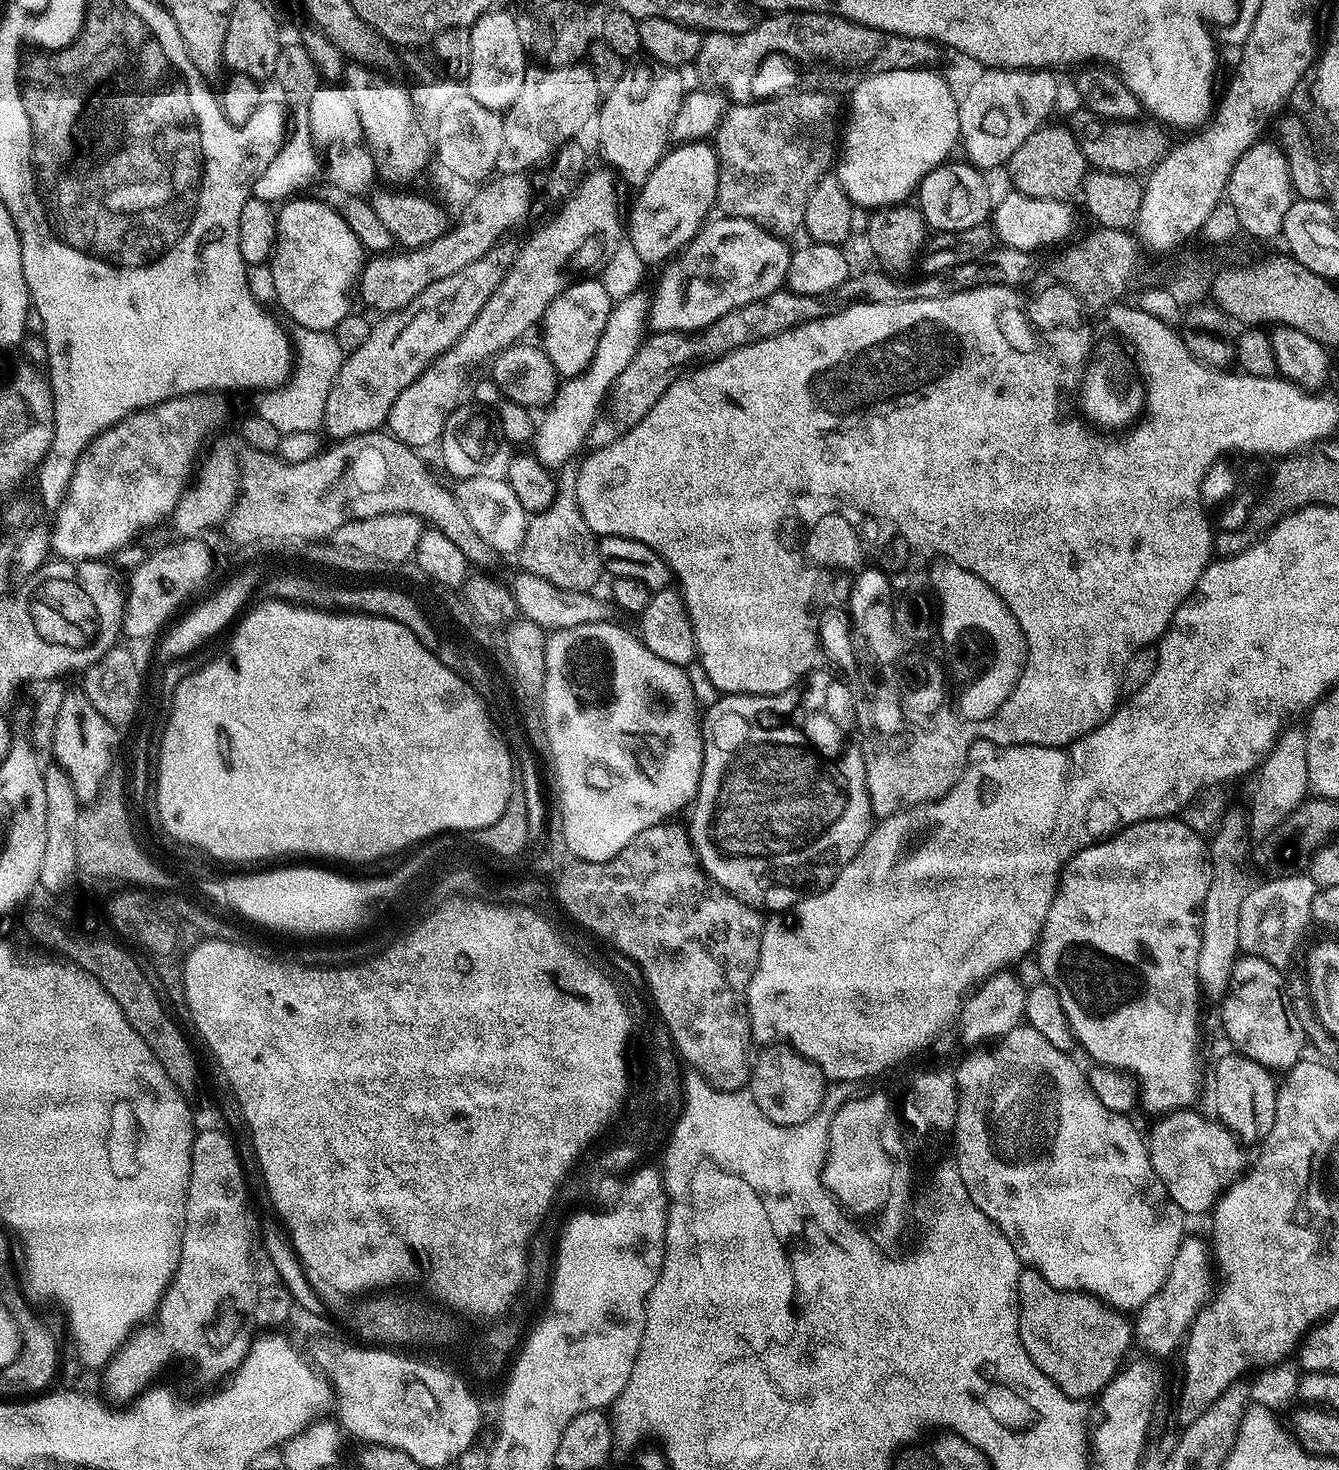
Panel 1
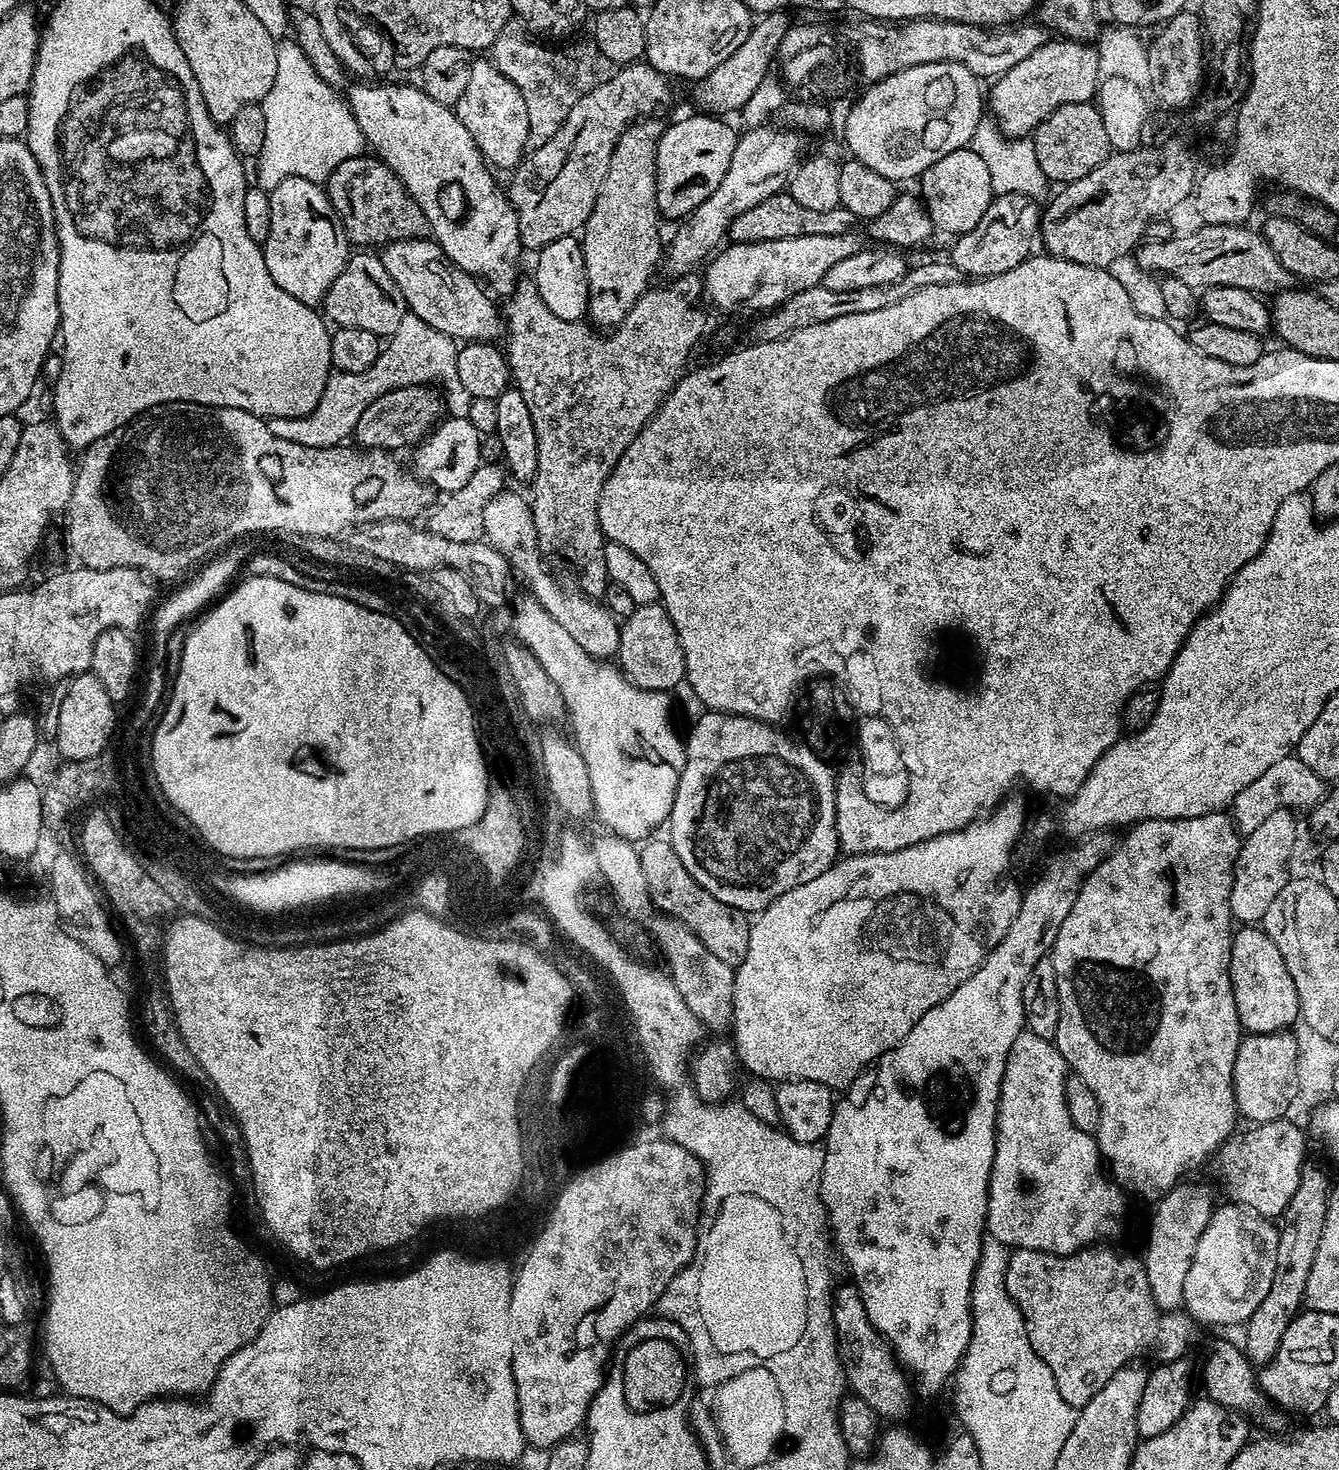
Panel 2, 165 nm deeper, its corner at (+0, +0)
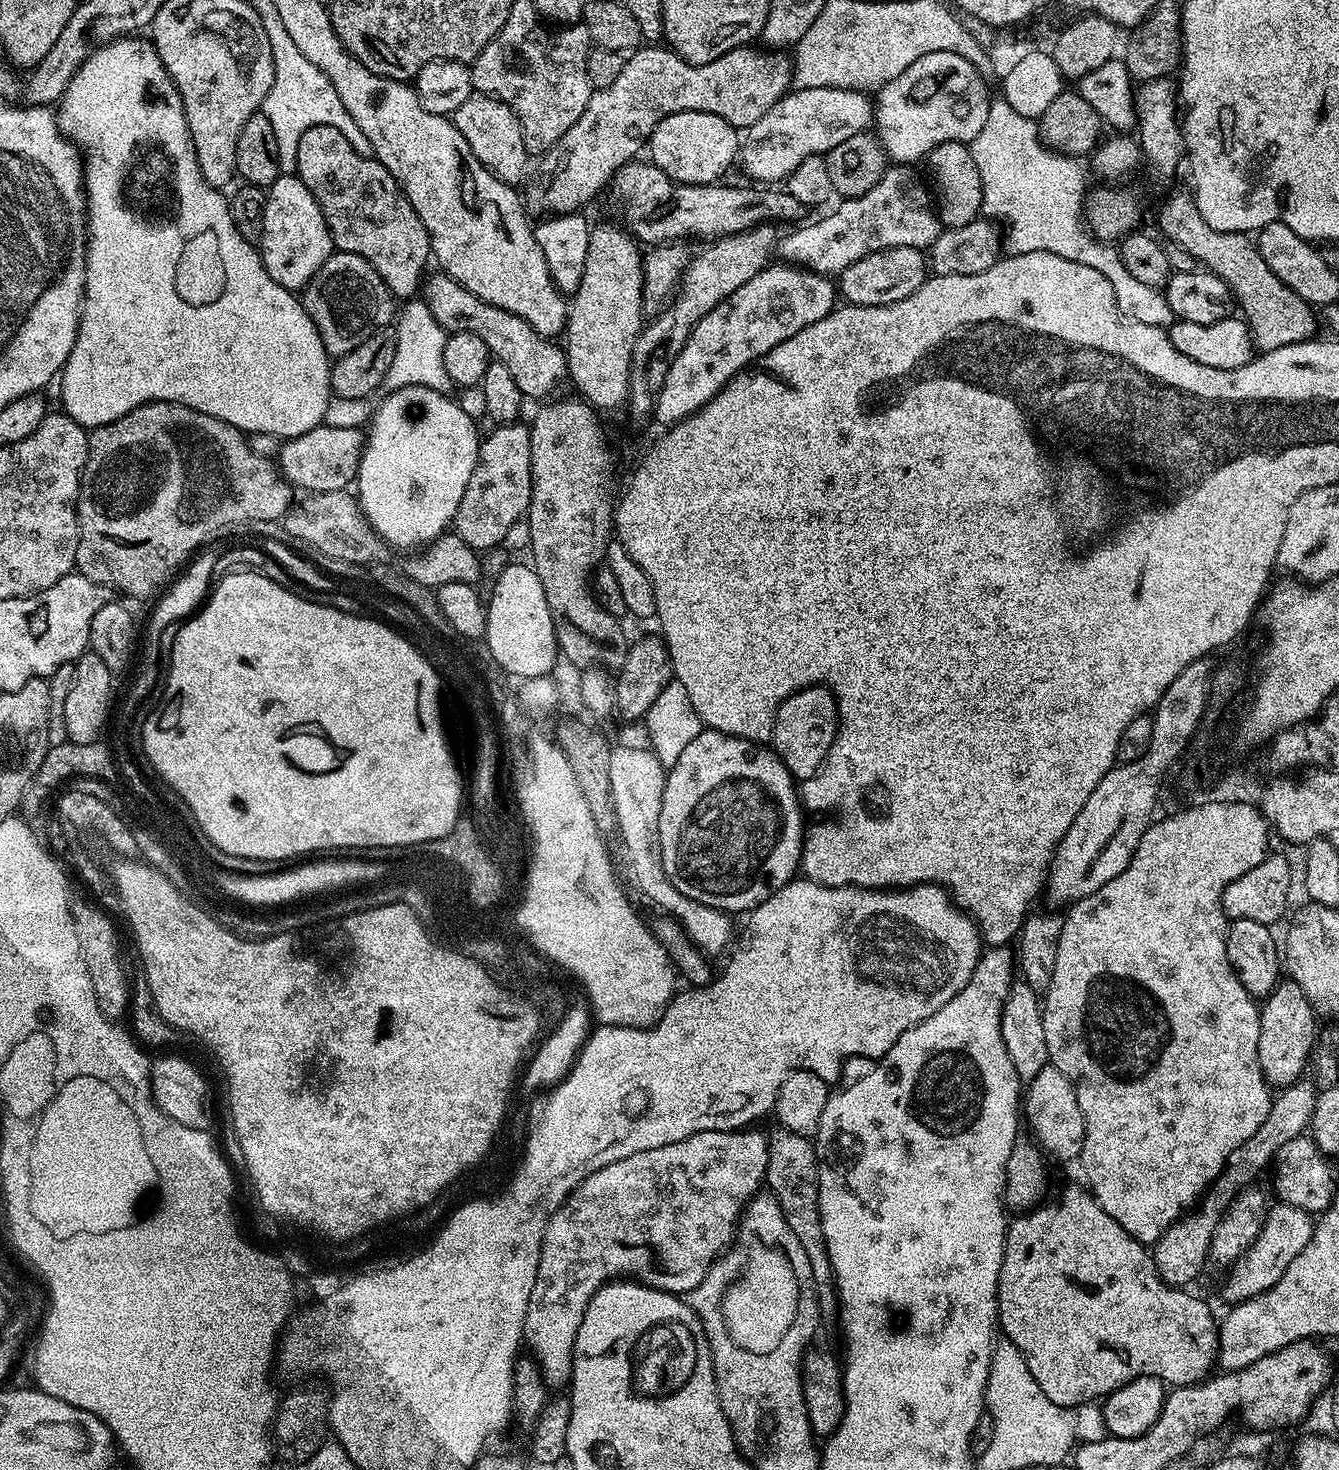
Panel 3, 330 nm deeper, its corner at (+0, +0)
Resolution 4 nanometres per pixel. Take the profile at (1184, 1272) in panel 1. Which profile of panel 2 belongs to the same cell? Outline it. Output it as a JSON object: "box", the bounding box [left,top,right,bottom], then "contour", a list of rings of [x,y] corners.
{"box":[1183,1202,1280,1325],"contour":[[[1227,1202],[1215,1209],[1198,1246],[1194,1250],[1194,1262],[1190,1262],[1190,1274],[1186,1274],[1183,1311],[1197,1325],[1200,1324],[1240,1324],[1243,1325],[1258,1310],[1258,1305],[1274,1282],[1274,1270],[1278,1266],[1278,1242],[1280,1228],[1269,1217],[1258,1214],[1253,1208],[1247,1208],[1239,1202]]]}

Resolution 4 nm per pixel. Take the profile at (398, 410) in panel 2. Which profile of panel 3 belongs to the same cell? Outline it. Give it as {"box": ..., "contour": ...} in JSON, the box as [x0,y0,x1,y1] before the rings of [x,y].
{"box":[278,422,365,493],"contour":[[[323,422],[306,434],[285,439],[278,457],[281,476],[293,489],[305,488],[305,493],[345,490],[360,471],[360,457],[364,455],[365,433],[359,428],[339,428]]]}

